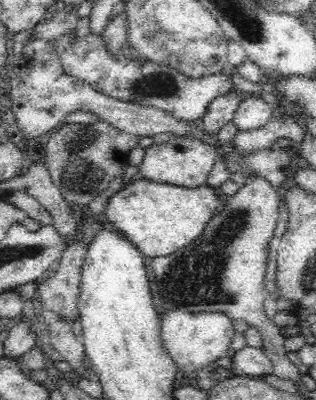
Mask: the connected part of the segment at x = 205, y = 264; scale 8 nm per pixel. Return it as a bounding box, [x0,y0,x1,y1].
[152,177,300,382]

